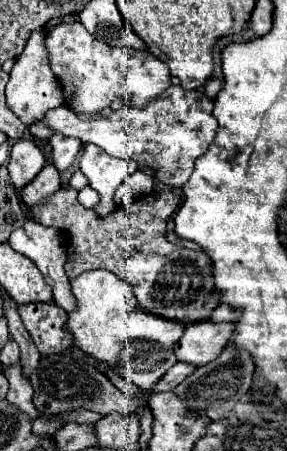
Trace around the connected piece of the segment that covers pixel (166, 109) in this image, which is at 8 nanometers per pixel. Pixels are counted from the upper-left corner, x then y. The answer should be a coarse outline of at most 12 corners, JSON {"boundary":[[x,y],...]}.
{"boundary":[[170,86],[110,116],[50,110],[52,130],[188,182],[218,128],[212,100]]}

